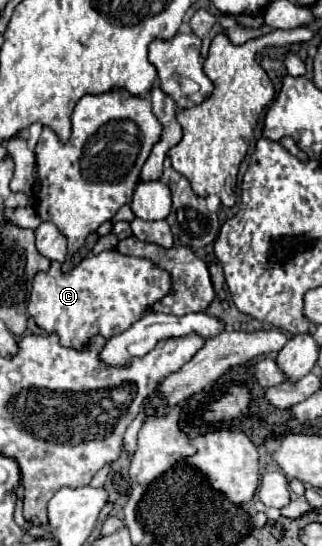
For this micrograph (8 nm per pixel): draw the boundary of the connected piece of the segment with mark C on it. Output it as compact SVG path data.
M111 249L85 257L71 273L63 273L57 261L47 273L37 273L27 313L43 331L57 333L61 345L79 349L97 333L105 339L123 333L133 321L147 315L149 305L167 293L171 293L171 277L167 271L147 259L127 257Z

